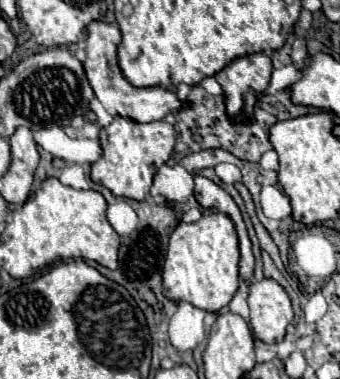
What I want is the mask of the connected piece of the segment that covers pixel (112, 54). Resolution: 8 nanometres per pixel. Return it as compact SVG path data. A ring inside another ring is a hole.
M92 22L88 28L88 40L86 40L86 60L84 60L84 70L86 76L94 88L96 98L104 104L104 108L112 114L112 116L124 116L136 122L154 122L154 120L162 120L166 114L170 112L178 112L180 108L186 106L184 100L180 100L176 96L176 92L162 88L162 86L154 86L154 88L136 88L132 86L120 66L118 66L118 44L122 42L122 34L114 24L108 22Z

